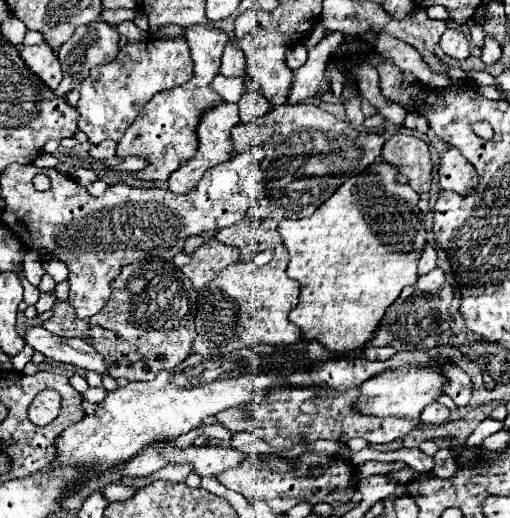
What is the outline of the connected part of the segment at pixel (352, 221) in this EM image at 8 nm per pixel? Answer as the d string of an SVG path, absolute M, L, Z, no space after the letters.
M374 163L366 171L350 177L314 215L306 219L282 219L278 231L290 253L288 277L300 283L300 303L290 313L290 321L302 331L302 341L318 341L334 355L364 349L378 329L386 309L398 299L406 285L416 285L418 259L426 245L424 215L418 209L418 193L410 185L396 183L398 169Z

